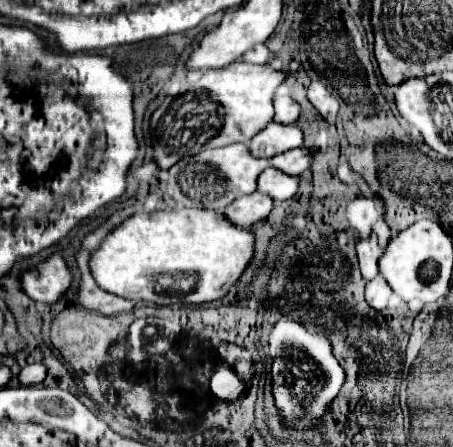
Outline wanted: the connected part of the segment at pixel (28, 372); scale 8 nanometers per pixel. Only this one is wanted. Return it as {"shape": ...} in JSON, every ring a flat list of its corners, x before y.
{"shape":[[29,364,19,372,17,378,19,378,21,386,33,386,37,382,43,382,45,374,47,374,47,368,43,364]]}

